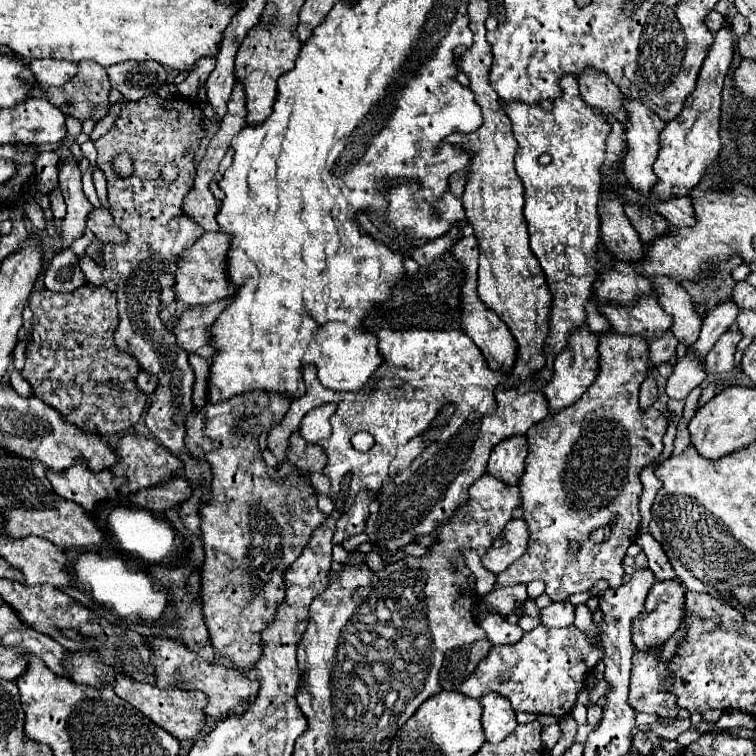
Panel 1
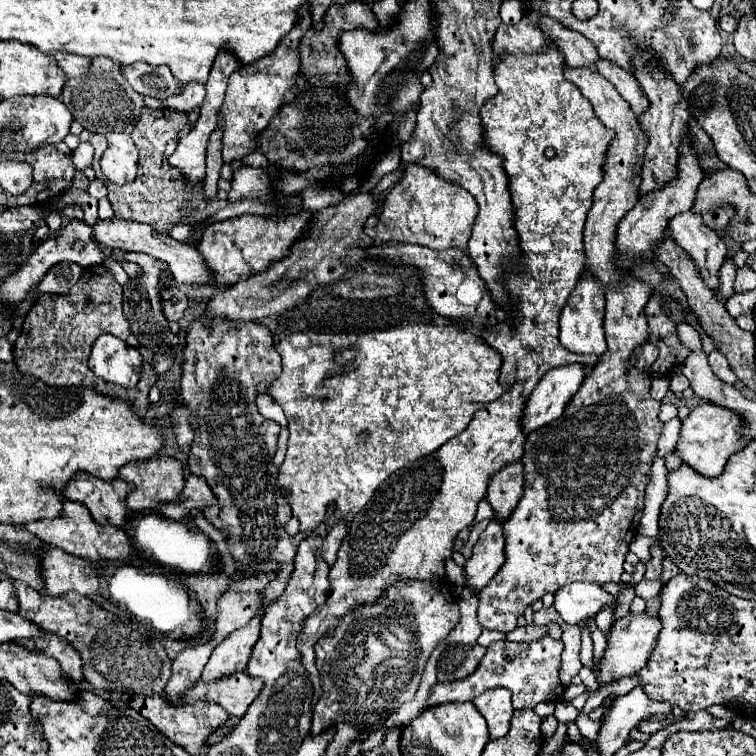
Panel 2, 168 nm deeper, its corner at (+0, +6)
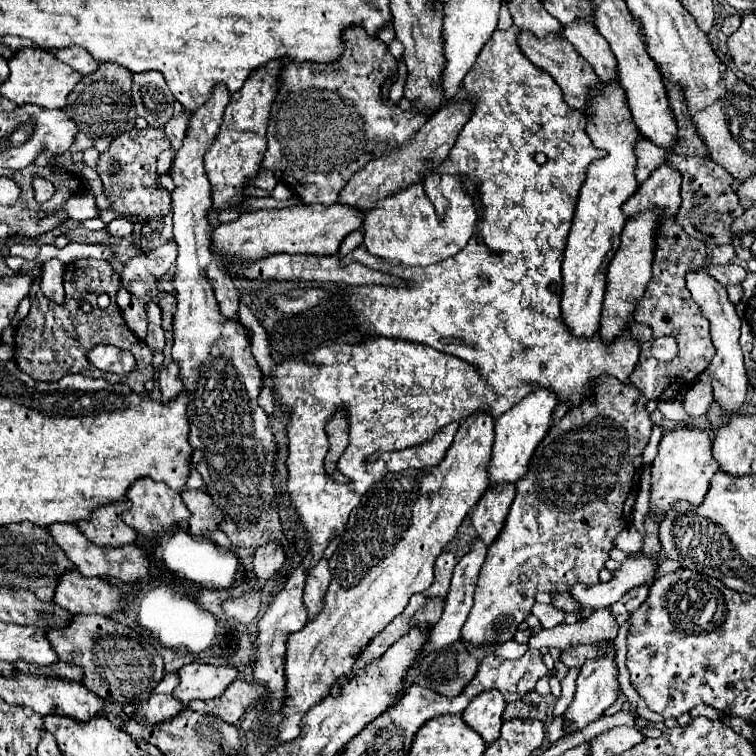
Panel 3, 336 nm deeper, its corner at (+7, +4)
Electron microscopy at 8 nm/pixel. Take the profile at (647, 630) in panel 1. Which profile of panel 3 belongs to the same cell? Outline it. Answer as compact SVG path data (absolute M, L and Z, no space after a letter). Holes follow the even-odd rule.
M601 642L599 646L601 646L601 650L605 650L605 654L601 654L601 658L593 658L593 662L585 662L585 666L581 668L581 672L577 676L577 692L575 692L575 698L565 712L565 728L569 728L569 730L581 730L589 722L601 718L601 714L619 696L619 680L617 680L619 668L615 662L617 650L615 650L613 642Z

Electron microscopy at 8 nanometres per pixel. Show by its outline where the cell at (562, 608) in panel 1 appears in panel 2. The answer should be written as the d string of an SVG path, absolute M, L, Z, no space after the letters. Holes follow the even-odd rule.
M572 582L556 592L554 608L564 622L578 624L582 618L594 618L614 602L614 596L596 582Z

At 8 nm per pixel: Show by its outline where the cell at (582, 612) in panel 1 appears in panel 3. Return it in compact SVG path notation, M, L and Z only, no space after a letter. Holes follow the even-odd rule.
M563 714L553 718L549 725L547 725L548 739L550 746L564 735L563 731L564 718Z

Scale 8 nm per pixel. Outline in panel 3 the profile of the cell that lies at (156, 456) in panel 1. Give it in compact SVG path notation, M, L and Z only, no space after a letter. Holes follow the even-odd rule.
M139 478L137 482L133 482L133 486L129 486L127 490L127 498L131 500L131 508L125 510L123 522L149 538L171 530L179 520L187 520L191 516L177 490L165 486L163 482L153 482L151 478Z

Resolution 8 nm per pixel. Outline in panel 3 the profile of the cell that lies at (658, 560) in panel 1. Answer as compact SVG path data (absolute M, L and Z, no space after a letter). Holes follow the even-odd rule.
M637 586L635 590L625 592L625 596L623 596L619 602L615 602L615 604L611 606L613 614L621 614L621 612L631 614L633 610L637 610L637 606L641 606L641 604L645 602L647 592L649 592L649 586Z

